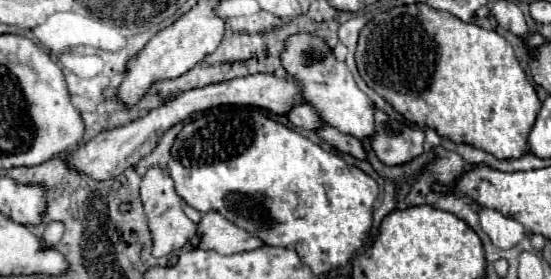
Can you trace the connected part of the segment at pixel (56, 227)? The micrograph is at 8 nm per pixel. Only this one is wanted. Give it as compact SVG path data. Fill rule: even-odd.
M49 222L43 236L41 236L41 244L45 248L51 248L51 246L55 246L59 242L61 234L63 234L63 224L61 222Z

